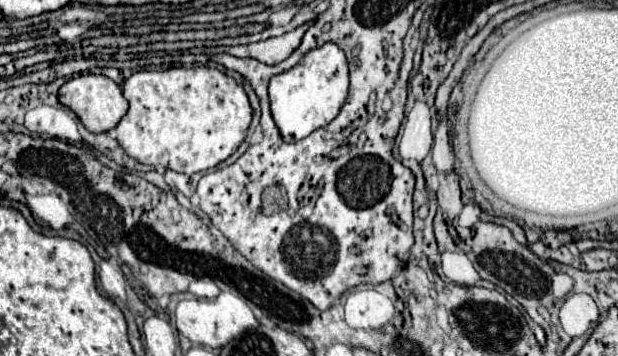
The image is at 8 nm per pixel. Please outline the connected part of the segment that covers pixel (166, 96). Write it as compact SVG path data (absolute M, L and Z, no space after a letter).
M197 66L193 67L193 69L171 67L167 69L167 71L137 71L137 73L133 73L133 75L123 83L123 95L125 95L125 99L129 101L129 111L127 111L127 115L121 119L121 123L117 125L117 141L119 141L119 145L125 149L125 153L127 153L129 157L133 157L135 161L139 161L139 163L145 163L145 165L151 165L151 167L163 165L165 169L171 169L171 171L177 171L177 173L185 173L185 175L193 175L193 173L199 173L199 171L213 169L213 167L217 167L219 163L223 163L231 153L235 153L237 147L239 147L239 145L243 143L243 139L245 139L245 133L247 133L247 129L249 129L249 123L251 123L253 115L243 85L237 83L235 79L227 77L225 73L221 73L221 71L217 71L217 69L211 69L211 67L208 66Z

